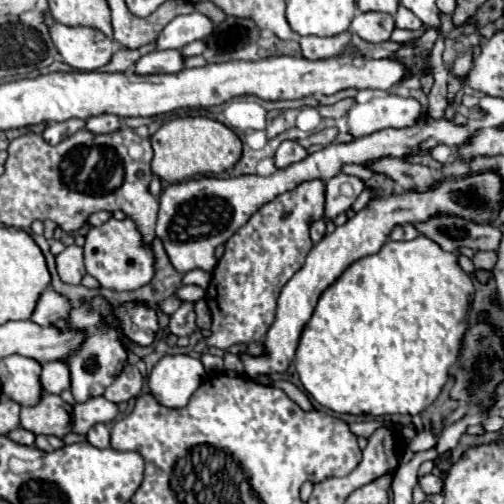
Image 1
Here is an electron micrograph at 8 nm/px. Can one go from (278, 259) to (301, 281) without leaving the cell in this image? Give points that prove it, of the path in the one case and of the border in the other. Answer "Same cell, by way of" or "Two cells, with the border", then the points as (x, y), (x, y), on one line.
Two cells, with the border (262, 341), (267, 331), (269, 331), (269, 327), (275, 321), (276, 306), (281, 289), (305, 264), (305, 259), (314, 244)

